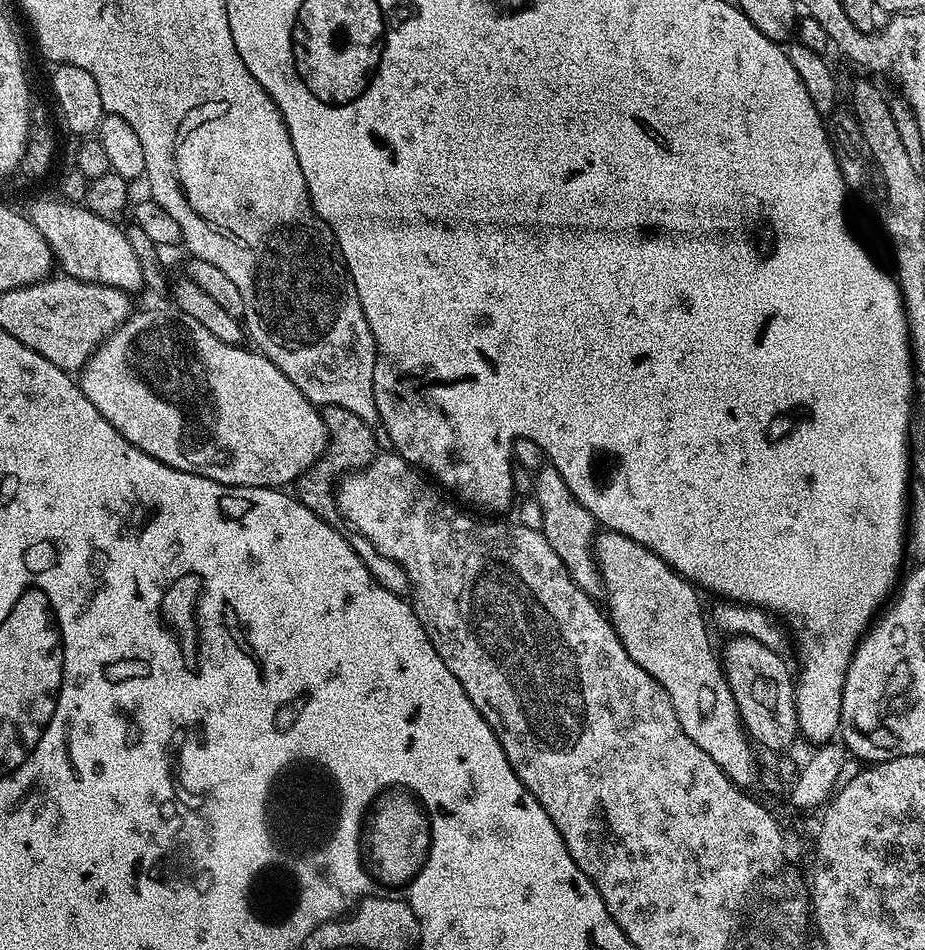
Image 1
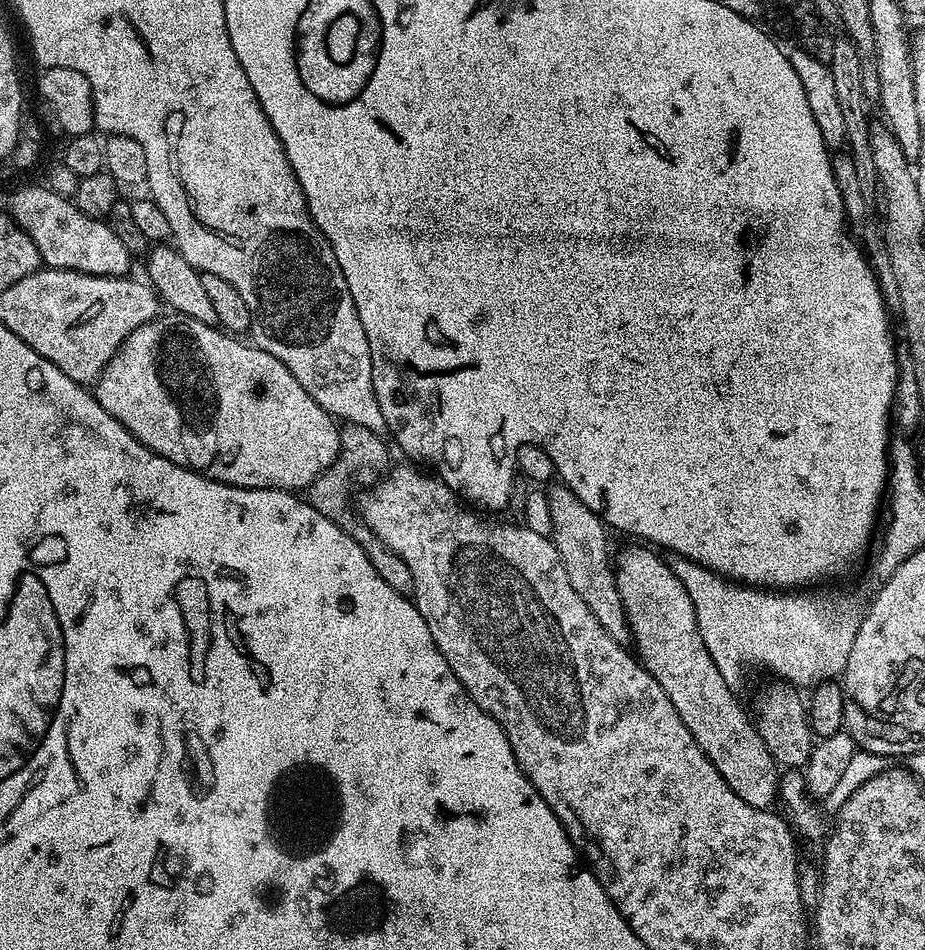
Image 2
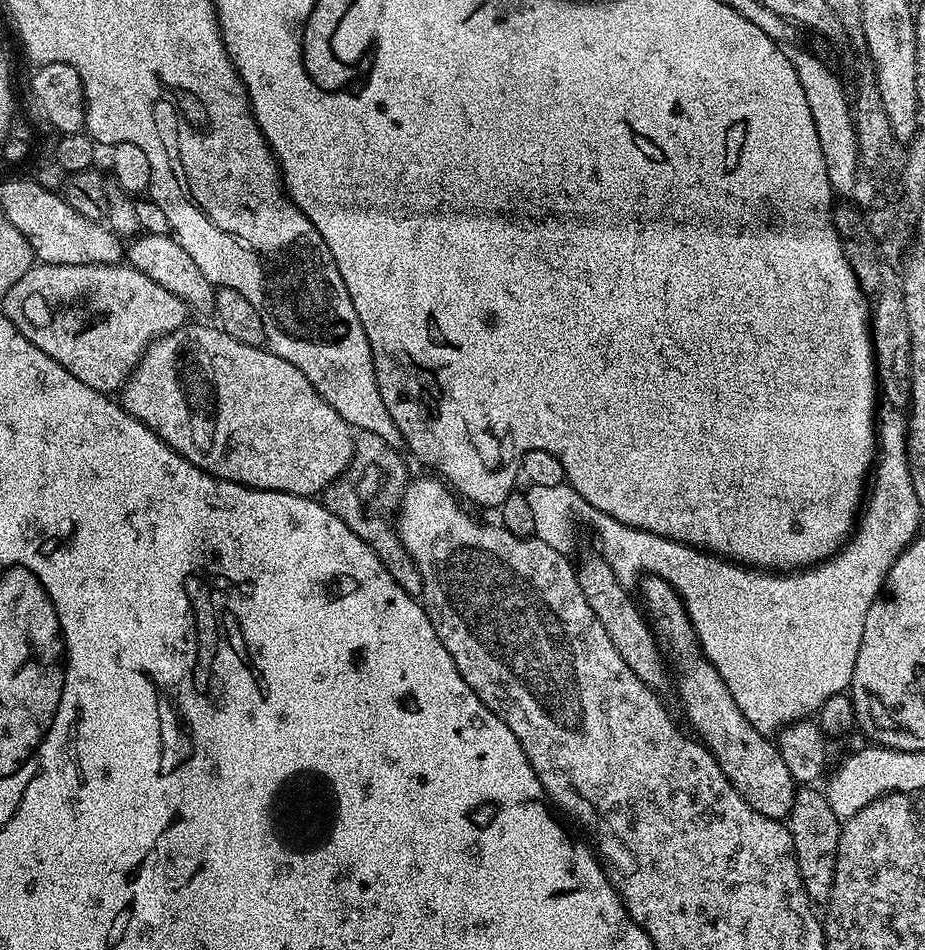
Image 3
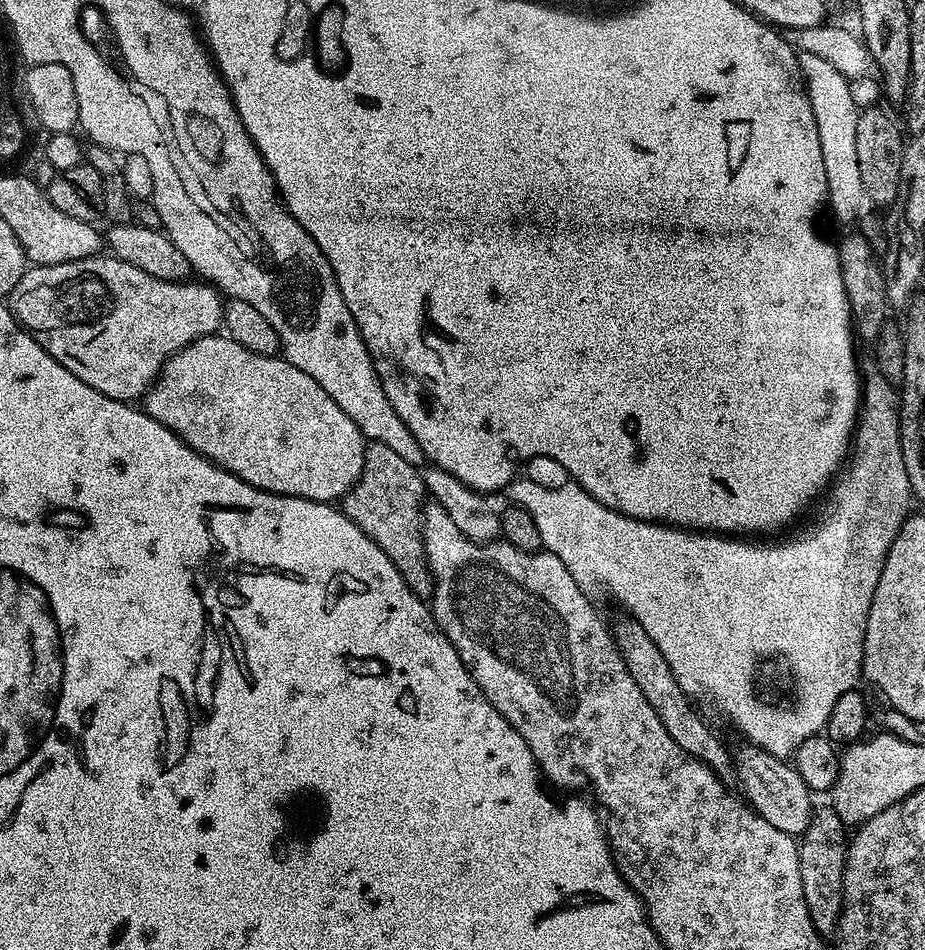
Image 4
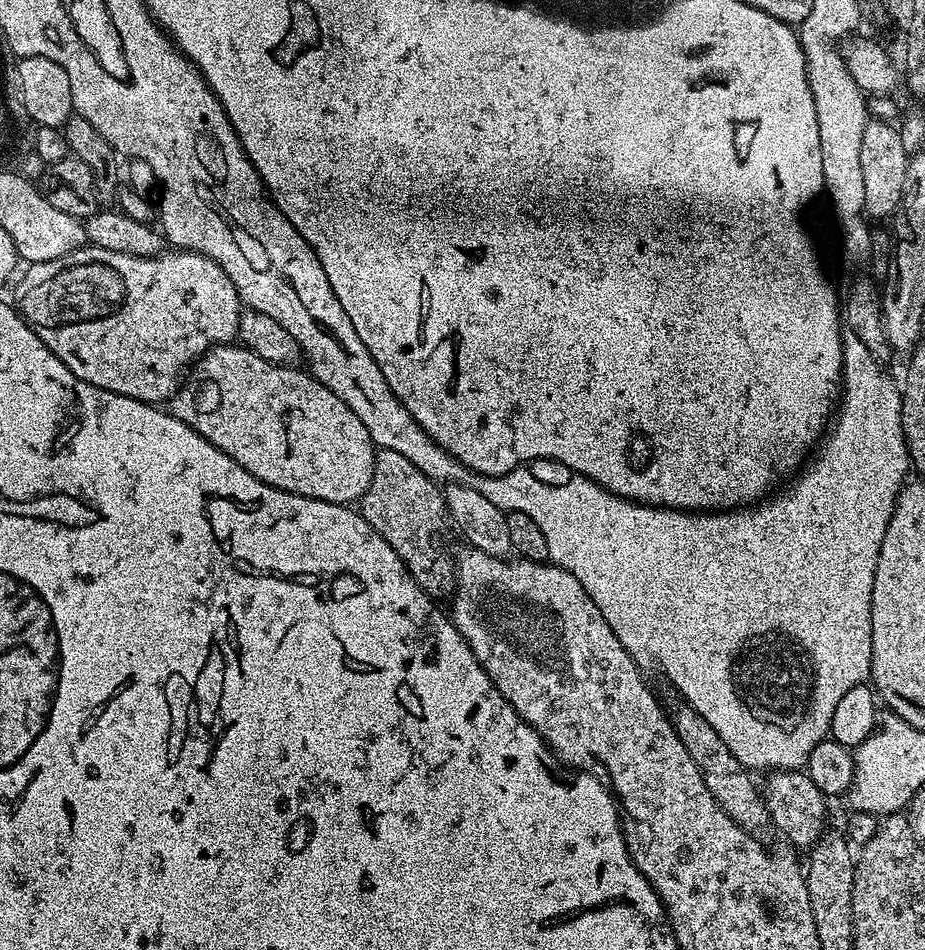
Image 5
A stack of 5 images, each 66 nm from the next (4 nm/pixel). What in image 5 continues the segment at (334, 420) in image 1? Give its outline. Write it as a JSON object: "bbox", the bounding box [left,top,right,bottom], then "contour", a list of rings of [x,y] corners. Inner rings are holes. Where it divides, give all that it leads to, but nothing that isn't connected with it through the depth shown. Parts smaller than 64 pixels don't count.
{"bbox":[358,449,458,598],"contour":[[[379,449],[374,462],[374,478],[366,490],[366,494],[358,501],[358,511],[390,546],[394,546],[394,554],[406,566],[406,570],[414,578],[418,587],[433,598],[451,597],[458,584],[458,569],[454,563],[453,553],[448,553],[448,548],[444,545],[444,522],[449,519],[447,504],[444,501],[444,493],[441,485],[435,480],[431,480],[410,458],[402,458],[402,454],[397,454],[394,450]]]}

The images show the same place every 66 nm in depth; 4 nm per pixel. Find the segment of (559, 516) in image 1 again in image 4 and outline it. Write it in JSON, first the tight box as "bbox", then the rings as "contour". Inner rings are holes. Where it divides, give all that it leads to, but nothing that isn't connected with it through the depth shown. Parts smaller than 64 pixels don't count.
{"bbox":[614,618,735,781],"contour":[[[624,618],[624,621],[614,628],[614,639],[627,669],[630,670],[630,676],[637,682],[643,697],[658,714],[659,721],[665,726],[670,738],[673,738],[682,750],[707,764],[721,780],[731,781],[735,777],[735,763],[731,751],[726,750],[723,742],[696,712],[691,697],[678,685],[670,664],[666,662],[653,639],[646,634],[646,630],[636,620]]]}

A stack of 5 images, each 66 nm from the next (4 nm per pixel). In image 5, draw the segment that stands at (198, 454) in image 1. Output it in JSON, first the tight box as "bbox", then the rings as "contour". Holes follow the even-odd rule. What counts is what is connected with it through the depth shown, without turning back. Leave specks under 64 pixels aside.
{"bbox":[170,344,378,506],"contour":[[[217,344],[209,348],[191,365],[186,379],[170,401],[170,411],[190,430],[206,438],[206,442],[218,446],[222,454],[234,458],[242,470],[283,492],[352,506],[366,494],[374,478],[378,449],[358,414],[307,371],[299,372],[296,366],[287,364],[271,364],[243,346]]]}

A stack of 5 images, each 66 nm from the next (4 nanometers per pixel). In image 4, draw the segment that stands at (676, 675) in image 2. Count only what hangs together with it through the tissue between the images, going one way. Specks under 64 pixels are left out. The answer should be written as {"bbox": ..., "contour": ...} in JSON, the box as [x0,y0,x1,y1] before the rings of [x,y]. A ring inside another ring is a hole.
{"bbox":[734,742,814,838],"contour":[[[744,742],[741,745],[741,748],[735,749],[734,752],[735,779],[740,780],[741,786],[744,787],[742,796],[748,807],[762,818],[766,818],[766,822],[770,822],[770,826],[775,826],[777,830],[800,838],[807,829],[814,811],[814,803],[812,804],[814,793],[808,789],[806,782],[802,782],[802,774],[798,774],[796,767],[789,763],[787,759],[764,752],[755,744]]]}

